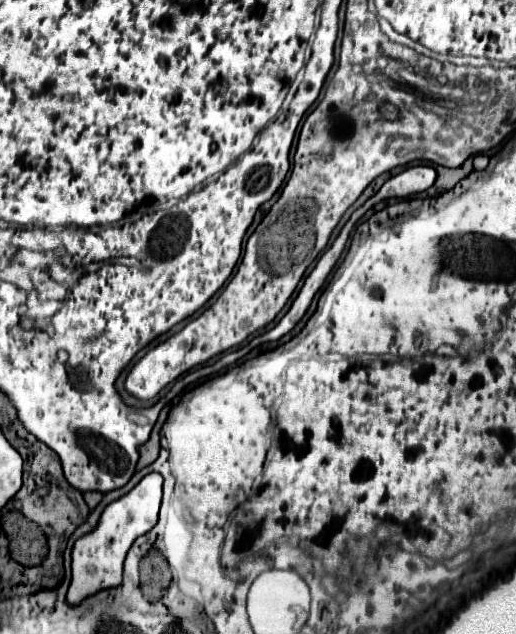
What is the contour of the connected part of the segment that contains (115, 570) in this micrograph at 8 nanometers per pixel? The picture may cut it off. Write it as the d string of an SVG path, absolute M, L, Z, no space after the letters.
M159 473L145 475L127 495L115 499L113 503L109 503L103 509L99 523L91 533L87 533L75 541L73 553L71 553L73 579L71 579L69 593L67 593L67 601L71 605L81 603L87 595L93 595L99 589L115 587L121 583L123 561L125 561L125 555L127 555L131 543L139 535L145 535L147 531L151 531L157 523L159 505L161 505L161 485L163 485L163 477Z

